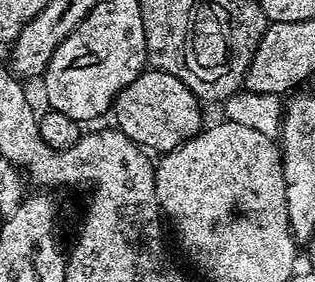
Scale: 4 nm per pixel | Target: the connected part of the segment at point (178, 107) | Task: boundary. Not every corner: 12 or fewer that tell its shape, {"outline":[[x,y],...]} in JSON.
{"outline":[[146,68],[111,107],[150,151],[203,129],[202,103],[175,76]]}

